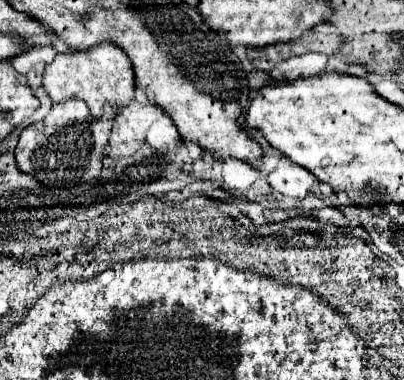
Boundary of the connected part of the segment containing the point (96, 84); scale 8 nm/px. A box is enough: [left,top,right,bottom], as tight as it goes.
[43,44,135,118]

